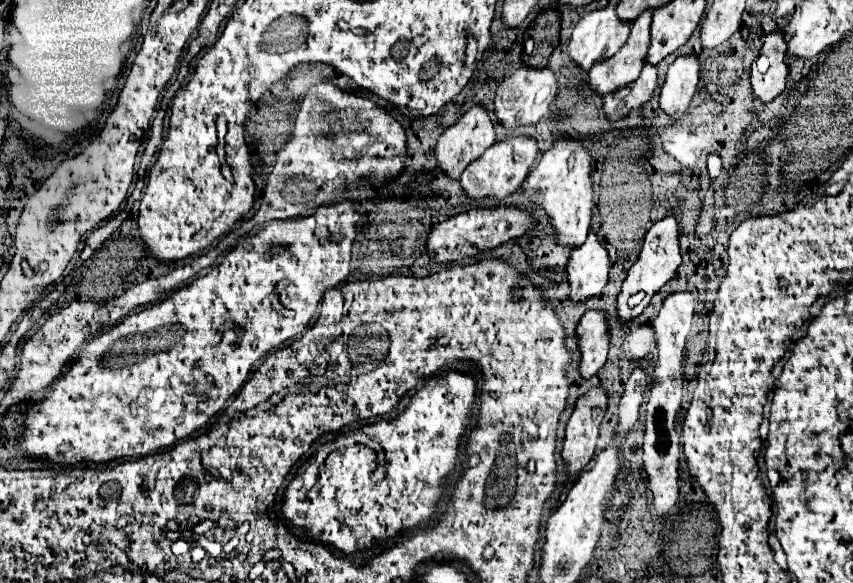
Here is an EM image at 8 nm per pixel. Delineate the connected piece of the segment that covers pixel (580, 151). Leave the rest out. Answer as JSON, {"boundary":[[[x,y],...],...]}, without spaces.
{"boundary":[[[557,138],[553,148],[541,156],[541,162],[529,172],[521,184],[523,194],[527,194],[533,206],[545,210],[551,224],[551,234],[557,238],[557,244],[575,248],[587,240],[593,208],[593,188],[591,188],[591,162],[589,152],[583,148],[581,140]]]}

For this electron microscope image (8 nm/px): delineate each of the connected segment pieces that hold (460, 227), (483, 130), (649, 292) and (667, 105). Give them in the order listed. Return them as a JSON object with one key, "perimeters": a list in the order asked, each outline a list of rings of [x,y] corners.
{"perimeters":[[[[483,208],[483,210],[471,210],[471,212],[461,212],[445,222],[441,222],[439,226],[435,226],[425,242],[427,254],[439,262],[439,264],[447,264],[447,262],[457,262],[457,260],[465,260],[465,258],[473,258],[475,254],[483,252],[483,250],[491,250],[497,248],[513,238],[523,236],[527,230],[531,228],[531,218],[527,212],[519,210],[519,208]]],[[[473,106],[467,114],[463,114],[463,118],[447,128],[441,136],[439,142],[435,146],[435,156],[439,162],[439,168],[453,180],[459,180],[463,170],[467,168],[467,164],[471,164],[473,160],[477,160],[491,144],[495,144],[495,126],[491,122],[491,118],[487,116],[483,106]]],[[[669,216],[669,218],[651,226],[651,230],[645,236],[639,260],[631,266],[631,270],[629,270],[623,286],[621,286],[621,292],[617,296],[617,318],[619,318],[619,322],[625,324],[629,320],[635,320],[649,306],[653,294],[657,294],[661,290],[661,286],[675,276],[679,264],[681,264],[679,228],[677,228],[677,220],[673,216]]],[[[695,54],[679,56],[669,66],[661,88],[659,96],[661,112],[667,114],[671,120],[679,120],[689,108],[689,102],[697,90],[697,80],[699,80],[699,58]]]]}

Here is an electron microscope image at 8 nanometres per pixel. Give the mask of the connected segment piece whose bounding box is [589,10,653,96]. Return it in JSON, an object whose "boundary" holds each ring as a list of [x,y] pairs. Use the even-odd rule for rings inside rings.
{"boundary":[[[651,10],[643,12],[633,22],[625,46],[613,58],[597,62],[589,70],[589,88],[595,94],[605,96],[607,92],[619,90],[639,78],[639,72],[643,68],[643,58],[647,54],[647,44],[649,44],[651,16],[653,16]]]}

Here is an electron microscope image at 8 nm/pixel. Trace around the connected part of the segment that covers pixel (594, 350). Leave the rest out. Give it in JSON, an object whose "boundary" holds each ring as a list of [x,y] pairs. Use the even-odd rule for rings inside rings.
{"boundary":[[[595,310],[585,312],[577,326],[577,338],[577,346],[581,350],[579,374],[583,380],[589,380],[593,374],[597,374],[599,368],[603,368],[607,360],[609,332],[605,326],[605,316]]]}

